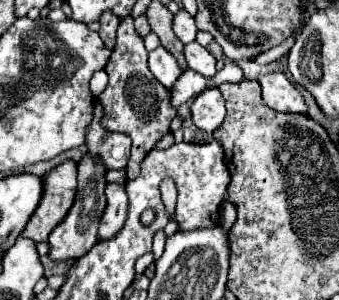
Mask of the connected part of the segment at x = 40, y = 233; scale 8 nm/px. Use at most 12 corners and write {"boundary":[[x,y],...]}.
{"boundary":[[77,164],[43,176],[45,192],[23,230],[47,242],[67,216],[77,190]]}

